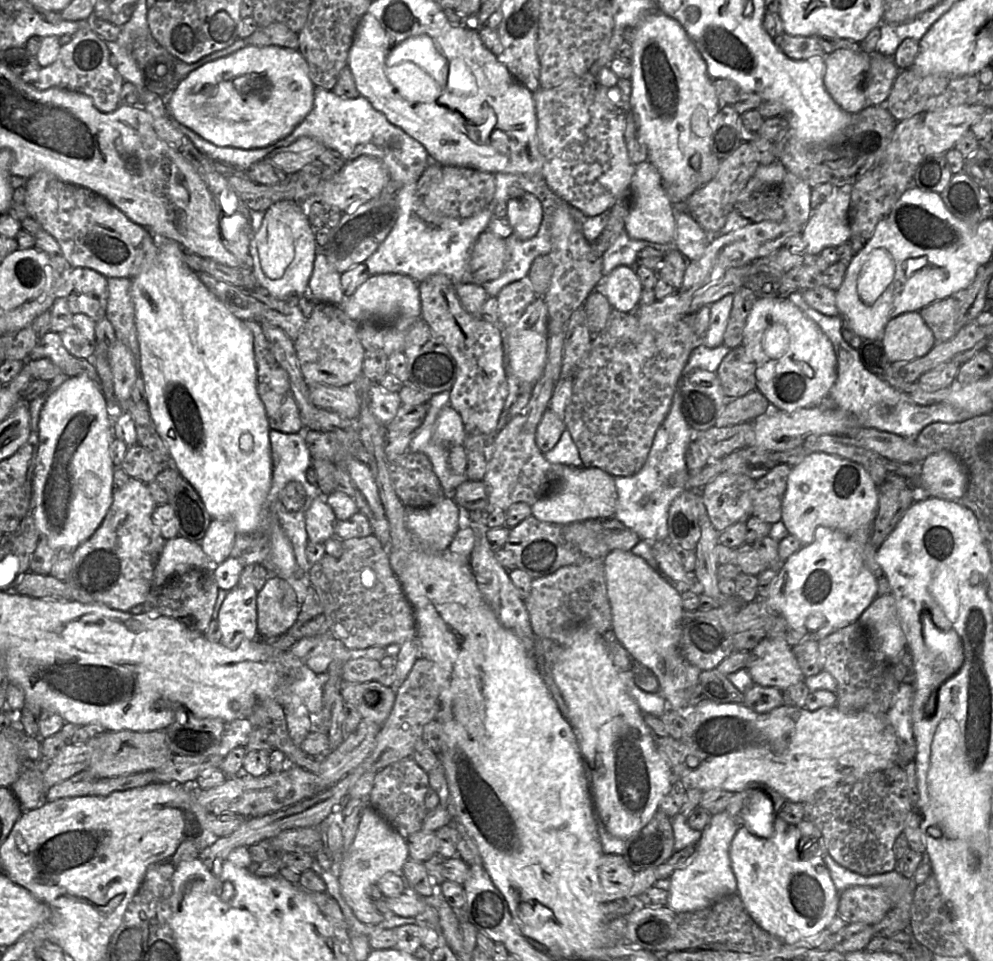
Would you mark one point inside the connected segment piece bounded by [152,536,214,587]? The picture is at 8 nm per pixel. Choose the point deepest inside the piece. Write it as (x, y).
(179, 555)

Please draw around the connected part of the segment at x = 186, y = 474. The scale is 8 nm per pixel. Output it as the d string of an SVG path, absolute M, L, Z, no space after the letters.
M159 240L159 250L152 267L131 278L131 298L141 356L140 375L151 418L169 449L172 465L198 493L212 519L231 521L239 534L267 534L270 542L268 571L271 576L285 580L302 605L311 587L309 573L299 568L290 540L267 512L267 497L273 476L270 426L257 392L251 331L184 263L181 245L175 240Z

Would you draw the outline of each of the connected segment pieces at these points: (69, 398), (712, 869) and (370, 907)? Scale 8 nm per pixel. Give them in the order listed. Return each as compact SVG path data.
M87 376L67 379L45 402L40 412L38 435L30 512L36 529L52 549L73 552L98 529L113 500L115 467L110 457L110 444L114 438L112 410L101 388Z
M726 811L711 816L709 824L702 831L701 838L696 844L691 863L683 869L676 870L670 877L667 907L677 914L692 912L710 906L723 896L737 893L737 881L732 870L729 849L739 827L741 825Z
M367 806L362 812L354 841L343 859L336 864L335 870L342 896L361 923L377 925L384 920L383 915L374 905L375 900L370 896L371 886L375 885L386 873L401 874L408 859L409 850L406 840L375 808Z

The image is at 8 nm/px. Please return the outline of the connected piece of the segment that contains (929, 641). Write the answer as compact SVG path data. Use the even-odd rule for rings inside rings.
M923 610L920 615L923 639L934 660L945 660L950 674L957 671L963 662L962 642L955 630L940 630L933 622L931 612Z

